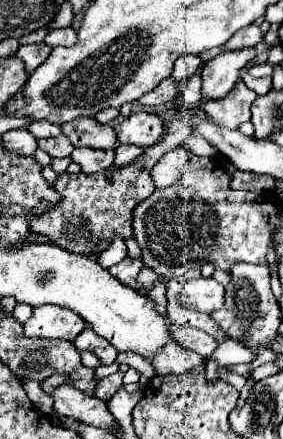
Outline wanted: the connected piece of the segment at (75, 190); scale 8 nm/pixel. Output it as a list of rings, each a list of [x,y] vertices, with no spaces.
[[[178,108],[174,118],[168,122],[164,140],[146,148],[142,156],[138,156],[132,164],[122,168],[110,168],[98,174],[58,174],[54,182],[54,190],[60,194],[60,202],[56,202],[50,210],[42,214],[30,216],[28,224],[36,234],[44,234],[50,238],[52,244],[74,252],[74,254],[88,254],[92,256],[100,242],[112,242],[116,236],[128,240],[134,236],[132,232],[132,216],[136,204],[146,200],[154,192],[154,182],[150,180],[152,166],[160,160],[162,154],[180,146],[192,134],[190,116],[184,108]]]

